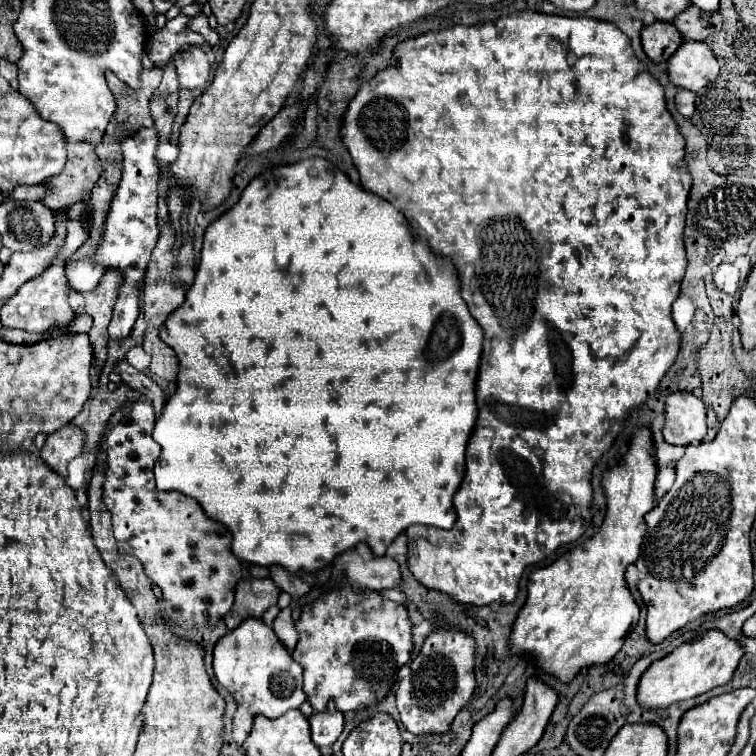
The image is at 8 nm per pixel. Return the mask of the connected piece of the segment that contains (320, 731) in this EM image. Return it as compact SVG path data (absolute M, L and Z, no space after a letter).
M332 700L328 702L324 712L314 712L308 722L310 722L310 732L312 732L312 742L318 748L332 746L344 730L344 714L336 710Z

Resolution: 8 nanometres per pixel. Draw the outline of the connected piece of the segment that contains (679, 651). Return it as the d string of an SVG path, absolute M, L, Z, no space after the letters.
M706 630L700 638L680 644L668 656L656 660L640 678L638 702L644 708L668 708L674 702L694 698L732 680L734 670L744 656L744 646L728 638L722 630Z

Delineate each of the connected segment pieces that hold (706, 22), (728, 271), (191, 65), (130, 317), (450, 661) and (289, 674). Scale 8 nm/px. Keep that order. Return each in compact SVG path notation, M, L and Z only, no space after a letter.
M688 6L672 20L672 24L684 40L706 40L710 34L720 30L722 16L718 12L698 12L698 8Z
M720 264L718 270L714 272L714 284L726 292L726 294L734 294L738 290L738 270L732 264Z
M186 46L184 52L174 54L176 72L180 78L180 88L206 86L210 78L210 62L198 46Z
M140 128L132 136L126 136L120 140L122 148L122 180L112 196L110 210L104 220L104 234L102 240L94 252L94 256L84 260L74 260L66 264L66 278L72 290L76 292L90 292L98 286L100 278L106 274L108 268L118 270L122 274L122 284L118 292L118 300L114 306L114 316L110 322L110 338L126 338L134 322L140 314L140 288L138 284L144 282L146 268L150 262L150 254L158 242L158 162L156 162L156 146L158 146L158 134L154 128Z
M440 628L430 634L420 654L410 662L414 672L410 682L402 682L396 690L396 704L400 710L400 722L416 736L444 734L450 730L456 714L472 698L474 680L474 646L476 642L464 632L454 628Z
M256 618L244 620L236 630L224 634L216 642L214 676L252 716L278 718L292 708L300 708L306 700L302 690L302 666L294 662L292 654L282 646L272 628Z

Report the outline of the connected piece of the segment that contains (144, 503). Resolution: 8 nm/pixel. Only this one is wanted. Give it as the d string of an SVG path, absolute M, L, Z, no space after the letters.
M148 398L136 400L130 404L130 410L122 416L122 420L116 426L112 426L104 436L106 480L102 488L102 498L112 514L114 538L118 542L120 554L136 556L144 564L144 570L150 576L150 580L158 584L158 588L162 590L164 612L172 622L176 622L184 630L216 626L234 604L234 586L242 578L242 566L230 550L232 534L222 524L208 520L208 516L204 516L204 510L194 498L184 496L182 492L160 492L156 488L152 468L156 458L160 456L160 446L152 438L154 422L156 418L152 402Z

